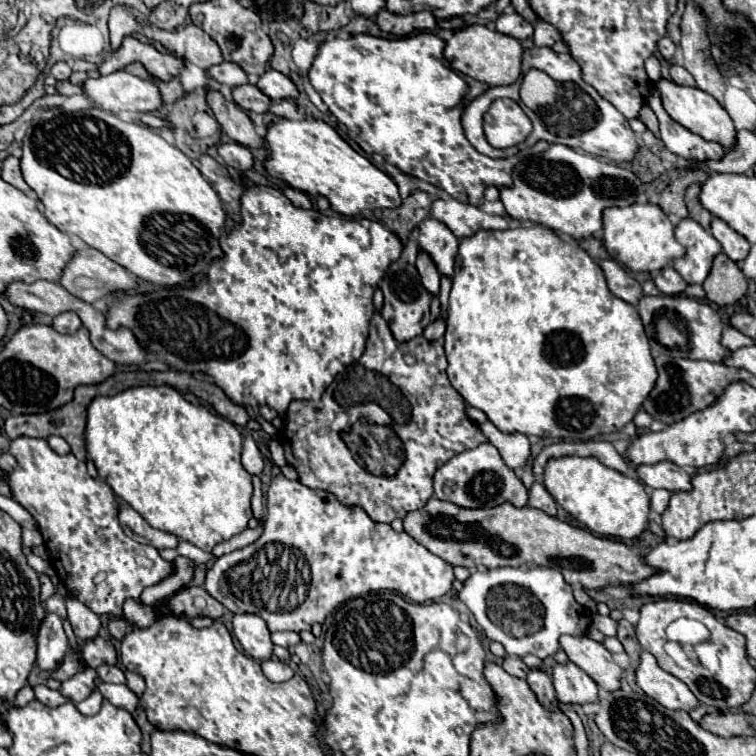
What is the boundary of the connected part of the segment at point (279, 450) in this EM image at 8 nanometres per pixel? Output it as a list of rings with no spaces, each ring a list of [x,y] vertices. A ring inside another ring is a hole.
[[[271,438],[268,445],[271,458],[274,464],[276,464],[279,467],[286,465],[287,462],[285,459],[285,452],[283,445],[276,438]]]

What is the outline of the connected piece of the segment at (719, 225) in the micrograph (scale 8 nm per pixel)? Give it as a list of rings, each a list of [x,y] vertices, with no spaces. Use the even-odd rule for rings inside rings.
[[[714,217],[712,219],[712,235],[720,241],[722,251],[732,259],[732,261],[742,261],[750,253],[750,243],[746,237],[736,233],[726,221]]]

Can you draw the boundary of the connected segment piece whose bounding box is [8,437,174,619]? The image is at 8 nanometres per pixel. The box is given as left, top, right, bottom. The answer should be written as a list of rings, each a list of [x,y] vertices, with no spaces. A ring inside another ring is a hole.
[[[34,437],[12,439],[8,453],[14,455],[18,461],[18,467],[10,475],[10,487],[14,491],[14,499],[36,519],[38,529],[44,537],[44,545],[50,555],[50,565],[56,569],[68,593],[72,593],[72,597],[82,601],[90,611],[94,611],[96,615],[112,615],[120,619],[122,605],[126,599],[140,601],[140,593],[146,587],[164,581],[164,577],[172,573],[174,565],[172,561],[162,559],[152,545],[142,545],[130,539],[122,531],[118,521],[120,499],[104,481],[94,479],[86,473],[84,461],[78,461],[72,453],[58,455],[50,449],[46,439],[34,439]]]

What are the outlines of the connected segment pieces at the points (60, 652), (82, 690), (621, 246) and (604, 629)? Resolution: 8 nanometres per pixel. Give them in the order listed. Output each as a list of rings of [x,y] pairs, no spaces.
[[[48,613],[38,631],[38,657],[36,657],[38,667],[54,671],[64,659],[66,649],[68,649],[68,639],[62,627],[62,619],[54,613]]]
[[[84,669],[80,673],[76,673],[74,677],[70,677],[68,681],[64,681],[60,685],[60,693],[70,699],[72,703],[80,703],[82,699],[86,699],[96,687],[96,671],[94,669]]]
[[[640,205],[630,207],[610,207],[604,211],[604,247],[610,257],[630,271],[660,271],[668,267],[676,257],[684,255],[684,247],[674,237],[674,227],[668,221],[666,213],[658,205]]]
[[[598,613],[592,617],[592,625],[594,625],[600,633],[604,633],[604,635],[616,635],[616,629],[618,629],[618,623],[616,623],[614,619],[602,617],[602,615],[598,615]]]

